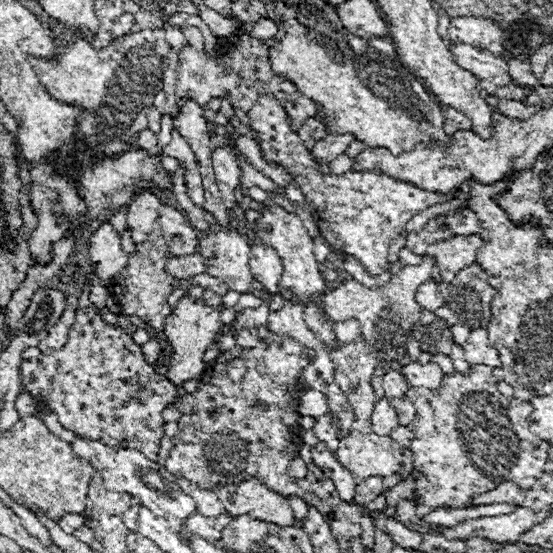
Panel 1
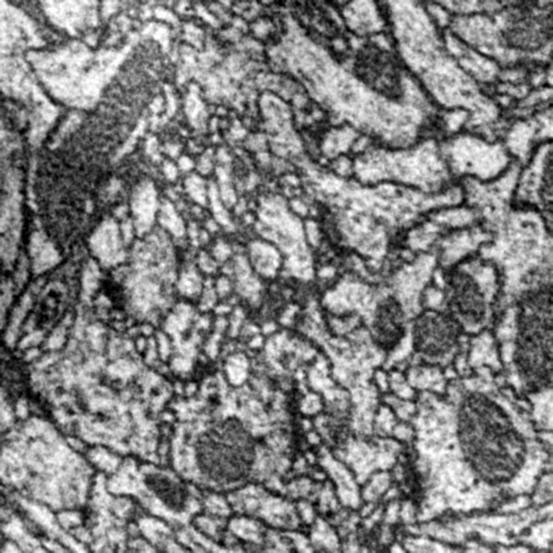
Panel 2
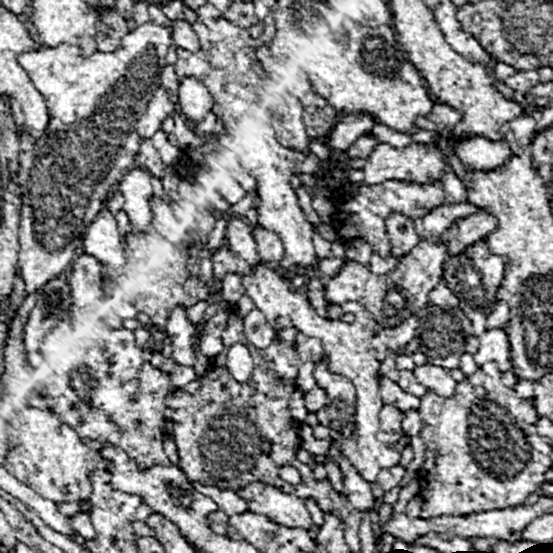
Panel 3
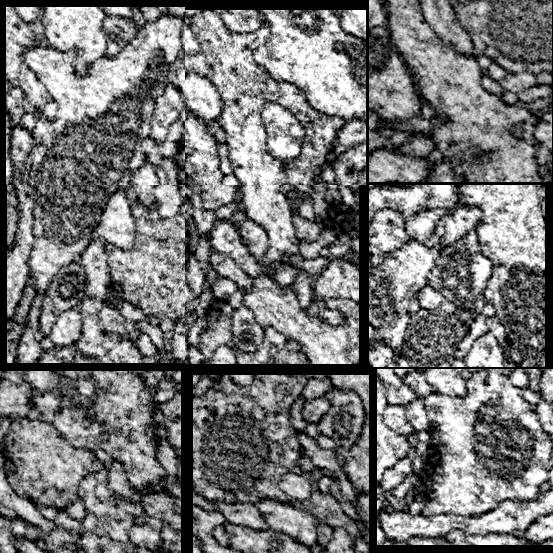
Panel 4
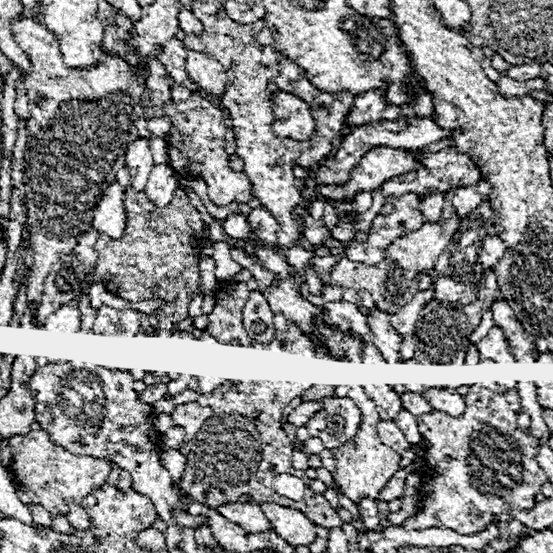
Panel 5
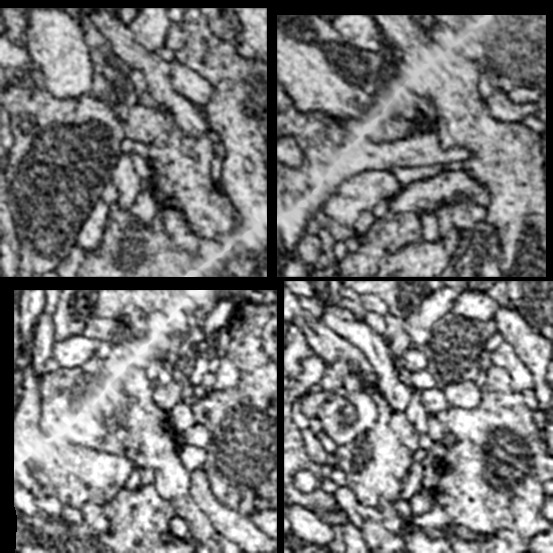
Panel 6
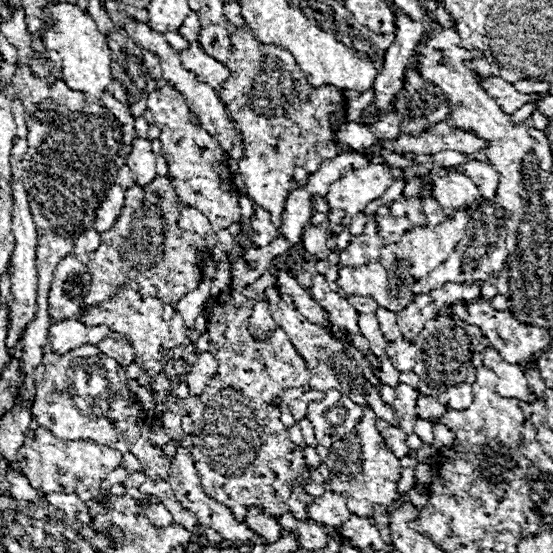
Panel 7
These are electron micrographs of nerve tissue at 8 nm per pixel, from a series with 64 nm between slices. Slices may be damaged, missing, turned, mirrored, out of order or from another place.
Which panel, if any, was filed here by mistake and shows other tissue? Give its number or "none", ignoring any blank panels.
none

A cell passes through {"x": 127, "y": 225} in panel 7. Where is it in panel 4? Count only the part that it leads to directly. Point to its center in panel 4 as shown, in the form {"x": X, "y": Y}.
{"x": 162, "y": 276}

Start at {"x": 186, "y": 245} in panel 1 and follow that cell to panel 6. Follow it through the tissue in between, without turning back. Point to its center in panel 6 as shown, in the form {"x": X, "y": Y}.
{"x": 145, "y": 209}

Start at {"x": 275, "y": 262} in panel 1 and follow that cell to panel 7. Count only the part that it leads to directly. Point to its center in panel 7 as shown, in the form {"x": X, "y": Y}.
{"x": 263, "y": 230}

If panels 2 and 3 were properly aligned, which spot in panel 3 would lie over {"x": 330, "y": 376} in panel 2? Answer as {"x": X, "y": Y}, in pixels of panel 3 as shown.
{"x": 334, "y": 371}

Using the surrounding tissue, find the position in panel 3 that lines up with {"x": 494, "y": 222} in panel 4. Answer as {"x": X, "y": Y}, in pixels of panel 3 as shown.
{"x": 507, "y": 219}

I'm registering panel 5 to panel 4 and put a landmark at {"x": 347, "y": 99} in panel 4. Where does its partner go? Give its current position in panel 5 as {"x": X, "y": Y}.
{"x": 351, "y": 79}

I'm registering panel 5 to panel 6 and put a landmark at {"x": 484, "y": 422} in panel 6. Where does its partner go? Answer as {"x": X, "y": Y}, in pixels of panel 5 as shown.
{"x": 472, "y": 429}

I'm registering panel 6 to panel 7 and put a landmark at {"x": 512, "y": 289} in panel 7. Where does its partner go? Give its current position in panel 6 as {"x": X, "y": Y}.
{"x": 524, "y": 288}

